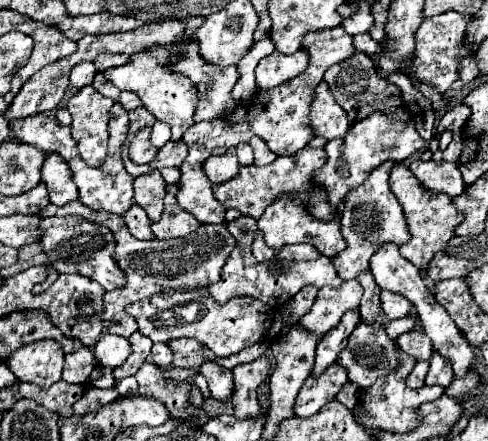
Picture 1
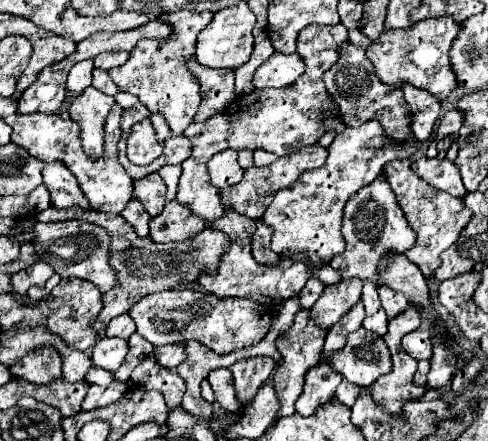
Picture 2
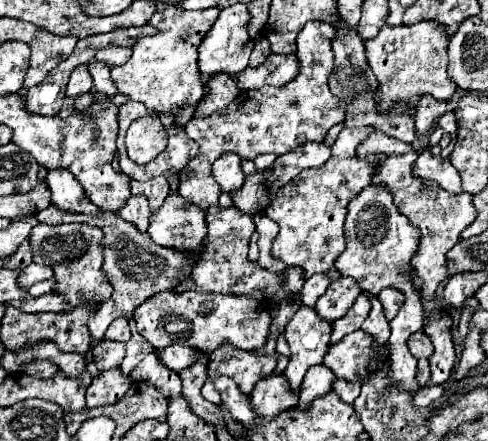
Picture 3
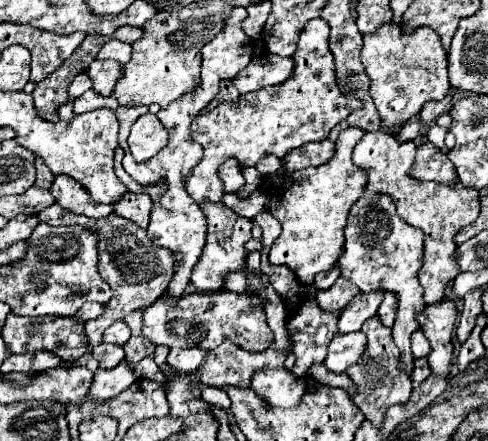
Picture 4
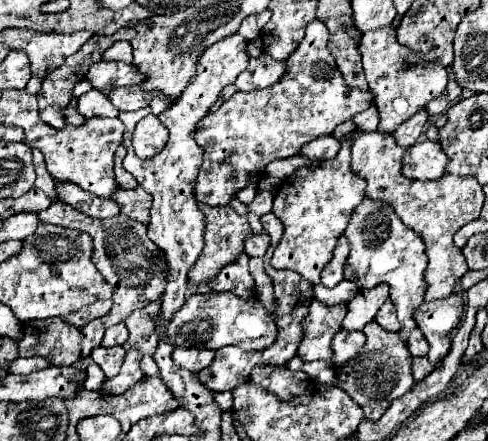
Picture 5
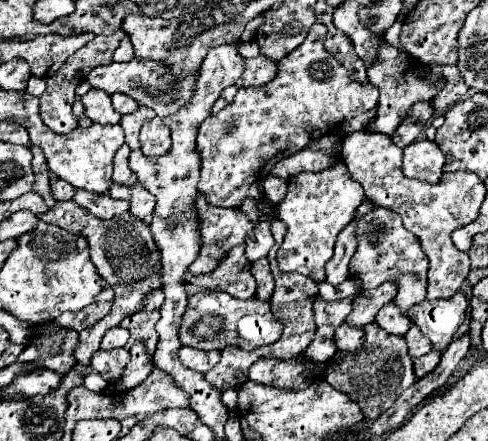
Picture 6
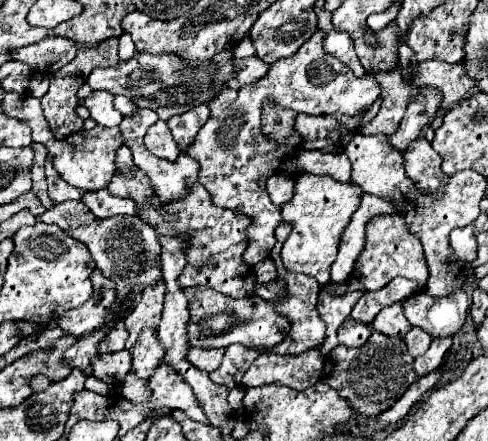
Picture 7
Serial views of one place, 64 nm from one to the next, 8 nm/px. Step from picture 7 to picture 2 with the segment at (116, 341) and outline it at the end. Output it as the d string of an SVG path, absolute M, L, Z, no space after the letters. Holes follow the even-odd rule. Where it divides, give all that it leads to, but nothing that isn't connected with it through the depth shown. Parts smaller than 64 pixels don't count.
M120 314L116 318L110 320L108 328L106 328L106 336L116 336L116 338L122 338L122 340L128 340L132 334L134 334L134 324L132 324L132 318L128 314Z

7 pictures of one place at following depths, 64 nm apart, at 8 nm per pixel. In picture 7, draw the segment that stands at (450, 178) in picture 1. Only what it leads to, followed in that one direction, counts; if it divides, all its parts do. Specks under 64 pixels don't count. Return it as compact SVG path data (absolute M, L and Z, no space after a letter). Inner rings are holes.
M426 138L414 140L404 154L406 174L424 194L436 194L442 186L448 184L448 176L442 172L440 164L440 154L430 146Z

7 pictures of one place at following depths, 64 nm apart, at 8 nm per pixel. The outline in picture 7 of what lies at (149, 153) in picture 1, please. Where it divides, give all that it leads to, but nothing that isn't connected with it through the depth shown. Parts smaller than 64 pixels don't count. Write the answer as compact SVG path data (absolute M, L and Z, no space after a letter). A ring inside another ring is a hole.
M158 120L156 124L152 124L148 128L144 144L146 144L148 152L154 154L154 156L158 156L158 158L176 162L176 158L180 156L180 148L174 142L174 138L170 134L170 128L168 128L168 124L164 120Z

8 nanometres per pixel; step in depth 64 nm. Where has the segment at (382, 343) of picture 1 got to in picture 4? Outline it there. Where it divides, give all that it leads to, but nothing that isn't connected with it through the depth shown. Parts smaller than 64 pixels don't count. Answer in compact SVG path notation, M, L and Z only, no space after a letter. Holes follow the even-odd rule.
M364 332L336 334L328 346L328 358L324 360L324 366L336 374L342 374L364 354L364 348L366 348Z

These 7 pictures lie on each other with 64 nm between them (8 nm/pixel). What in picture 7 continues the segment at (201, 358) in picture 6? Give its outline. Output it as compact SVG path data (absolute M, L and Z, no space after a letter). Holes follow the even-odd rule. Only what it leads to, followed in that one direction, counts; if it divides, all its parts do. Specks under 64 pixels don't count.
M192 348L190 354L188 354L188 360L190 360L196 368L212 372L212 370L220 368L222 356L224 356L224 348L212 348L212 350L206 350L206 348Z

